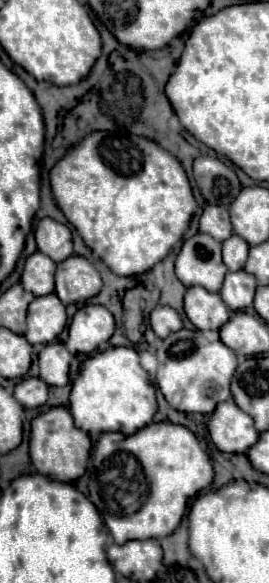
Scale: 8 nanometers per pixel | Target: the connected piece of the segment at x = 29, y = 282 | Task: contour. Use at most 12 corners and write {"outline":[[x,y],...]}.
{"outline":[[42,252],[26,258],[22,286],[34,296],[54,292],[56,264]]}

